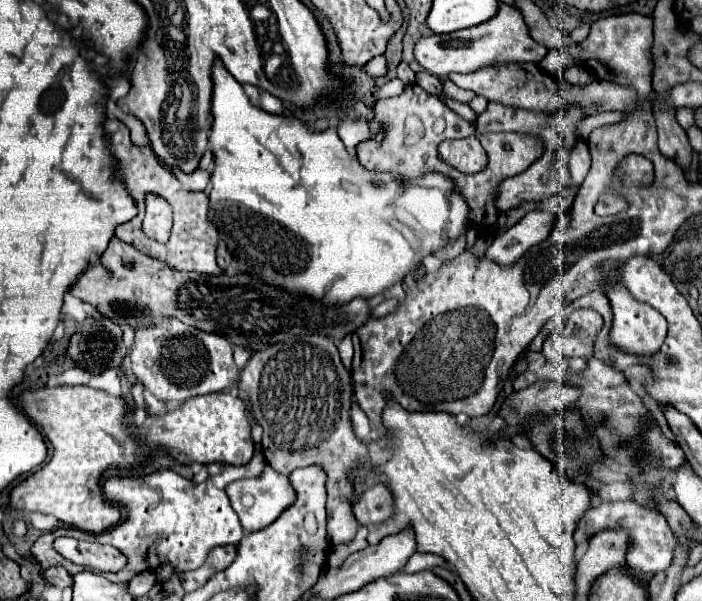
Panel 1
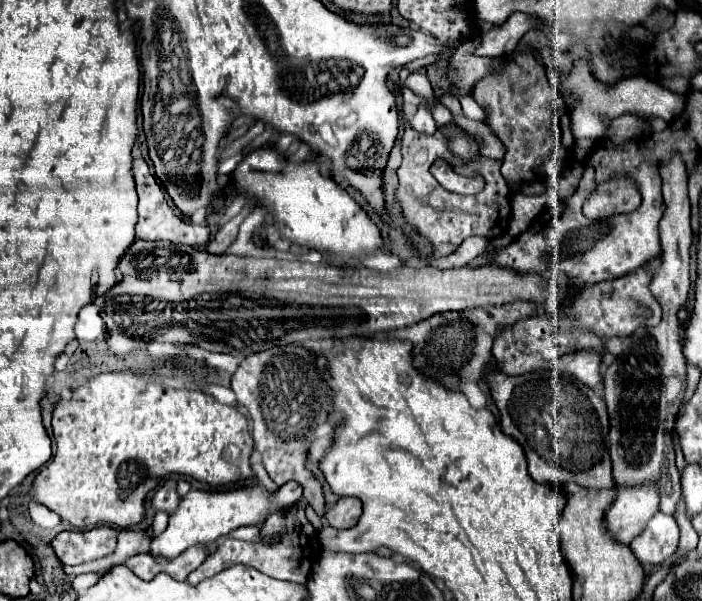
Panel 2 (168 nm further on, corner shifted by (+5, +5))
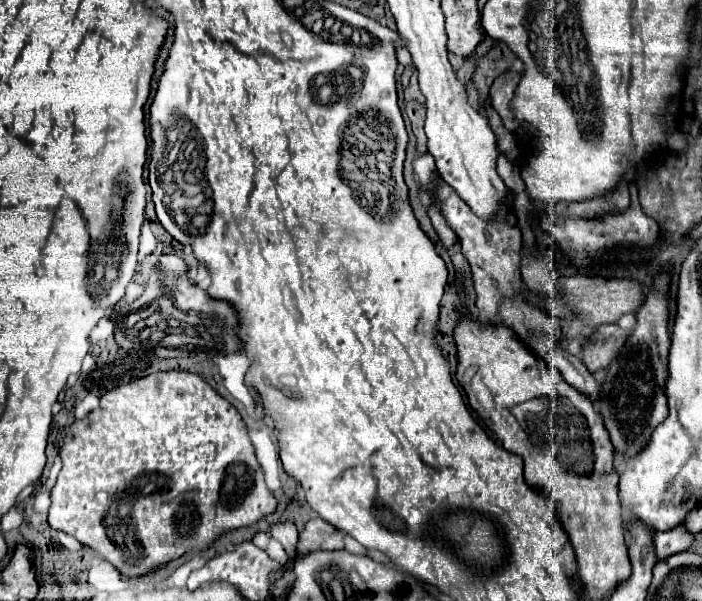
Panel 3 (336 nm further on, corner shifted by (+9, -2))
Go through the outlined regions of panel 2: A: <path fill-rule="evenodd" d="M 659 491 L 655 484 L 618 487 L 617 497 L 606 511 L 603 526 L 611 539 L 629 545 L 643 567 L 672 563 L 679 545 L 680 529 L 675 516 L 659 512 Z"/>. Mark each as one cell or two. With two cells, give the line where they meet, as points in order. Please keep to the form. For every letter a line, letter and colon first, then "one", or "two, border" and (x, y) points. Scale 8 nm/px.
A: two, border (659, 512), (644, 525), (642, 530), (629, 544)

